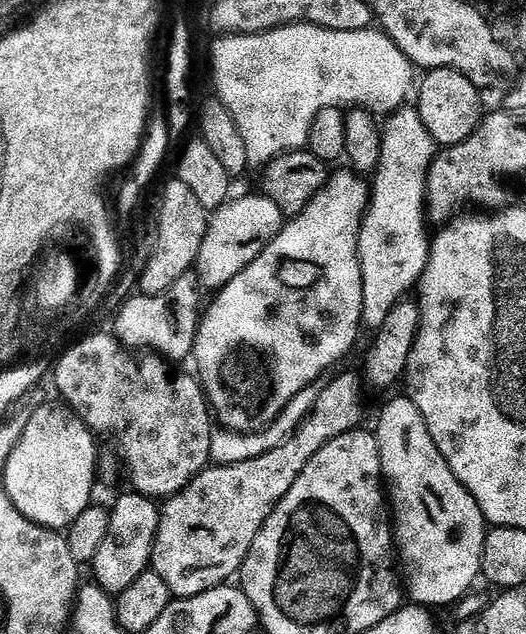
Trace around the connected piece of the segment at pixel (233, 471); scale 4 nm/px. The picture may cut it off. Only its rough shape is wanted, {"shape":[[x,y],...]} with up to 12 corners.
{"shape":[[358,373],[284,444],[164,501],[151,568],[174,597],[240,573],[327,442],[361,420]]}

